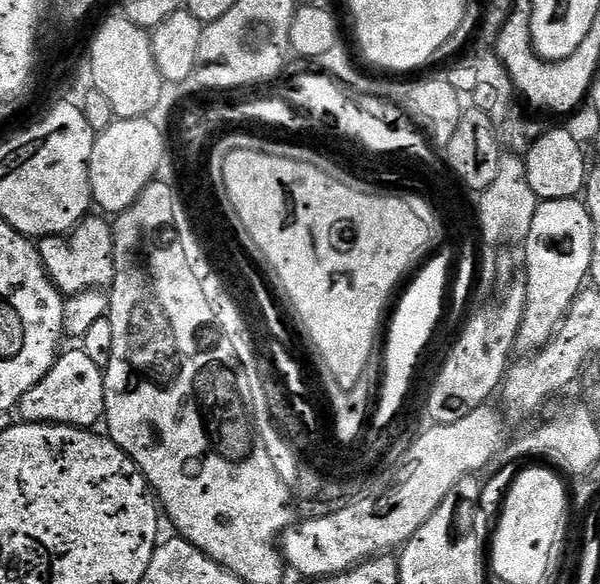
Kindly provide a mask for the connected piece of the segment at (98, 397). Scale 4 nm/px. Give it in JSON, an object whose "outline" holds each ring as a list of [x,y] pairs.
{"outline":[[[81,347],[66,348],[47,375],[21,396],[16,412],[31,425],[73,425],[92,430],[105,416],[105,374]]]}

